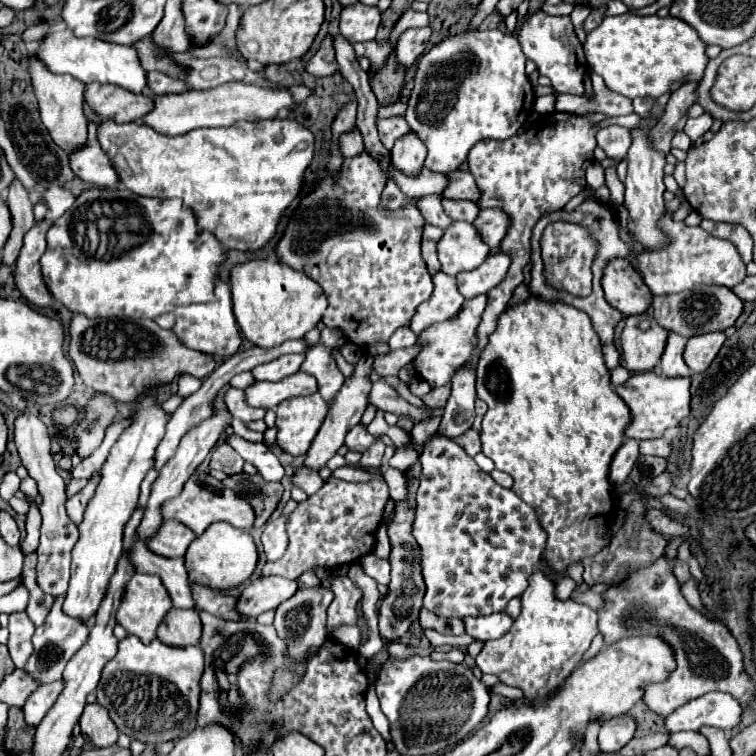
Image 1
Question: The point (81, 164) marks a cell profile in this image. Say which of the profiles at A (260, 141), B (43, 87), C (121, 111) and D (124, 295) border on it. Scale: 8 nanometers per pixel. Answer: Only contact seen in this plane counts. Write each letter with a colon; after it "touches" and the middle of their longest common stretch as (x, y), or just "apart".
A: touches (111, 162)
B: touches (78, 148)
C: apart
D: touches (102, 187)

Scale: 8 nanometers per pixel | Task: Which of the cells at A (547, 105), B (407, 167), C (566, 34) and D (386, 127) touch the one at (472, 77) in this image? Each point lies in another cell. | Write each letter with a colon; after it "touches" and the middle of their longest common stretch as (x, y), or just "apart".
A: touches (533, 103)
B: touches (423, 142)
C: touches (520, 46)
D: touches (407, 123)

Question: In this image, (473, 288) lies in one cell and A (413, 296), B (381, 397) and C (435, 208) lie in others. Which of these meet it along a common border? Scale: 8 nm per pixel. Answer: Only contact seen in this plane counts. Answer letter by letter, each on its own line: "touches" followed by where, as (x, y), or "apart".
A: apart
B: apart
C: apart

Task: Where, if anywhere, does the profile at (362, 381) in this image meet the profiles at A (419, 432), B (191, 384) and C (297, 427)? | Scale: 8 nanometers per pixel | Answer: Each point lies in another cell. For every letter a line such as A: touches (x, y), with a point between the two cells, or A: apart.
A: apart
B: apart
C: touches (319, 428)

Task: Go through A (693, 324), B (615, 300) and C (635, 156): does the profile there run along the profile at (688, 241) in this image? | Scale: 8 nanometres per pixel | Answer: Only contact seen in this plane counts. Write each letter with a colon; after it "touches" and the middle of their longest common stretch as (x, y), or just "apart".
A: touches (693, 287)
B: touches (645, 281)
C: touches (660, 231)

